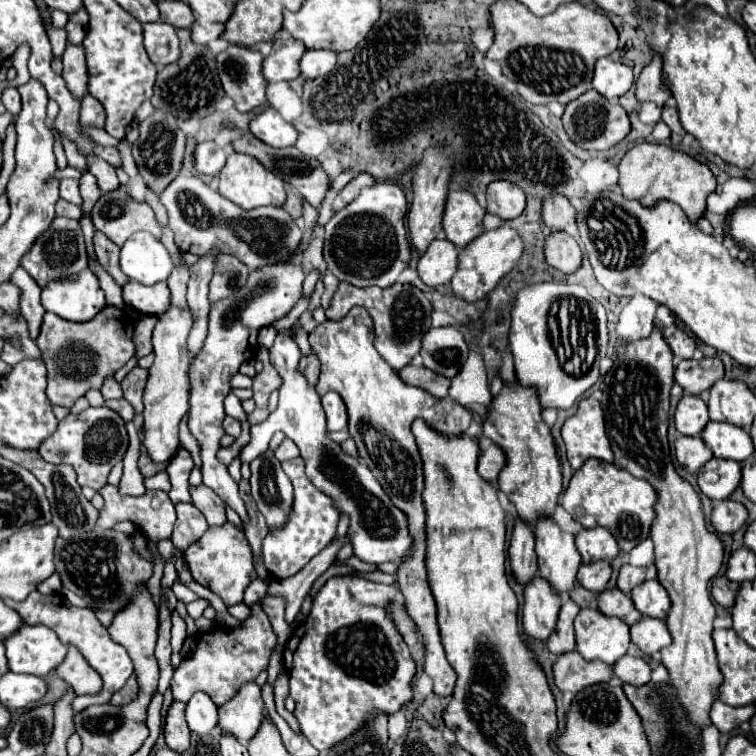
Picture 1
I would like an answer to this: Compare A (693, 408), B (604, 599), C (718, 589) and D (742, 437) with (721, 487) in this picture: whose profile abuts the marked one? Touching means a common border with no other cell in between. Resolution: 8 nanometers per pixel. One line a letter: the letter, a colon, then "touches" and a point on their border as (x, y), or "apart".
A: apart
B: apart
C: apart
D: touches (728, 458)

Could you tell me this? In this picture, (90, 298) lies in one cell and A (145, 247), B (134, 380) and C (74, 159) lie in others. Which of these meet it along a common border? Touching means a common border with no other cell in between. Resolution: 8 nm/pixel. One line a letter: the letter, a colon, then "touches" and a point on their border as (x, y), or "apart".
A: apart
B: apart
C: apart

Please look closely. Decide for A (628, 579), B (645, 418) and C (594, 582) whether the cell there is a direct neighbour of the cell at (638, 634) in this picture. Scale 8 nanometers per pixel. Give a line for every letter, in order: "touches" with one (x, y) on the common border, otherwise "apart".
A: apart
B: touches (669, 633)
C: apart

